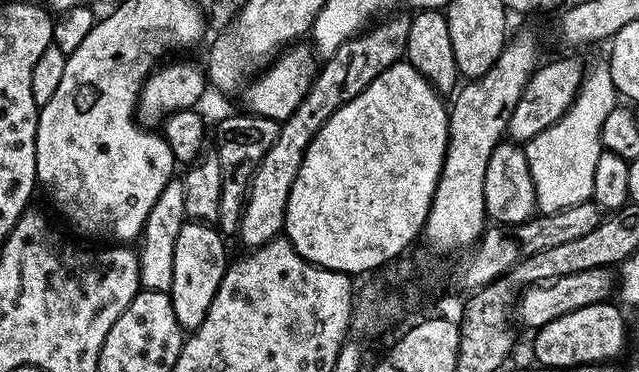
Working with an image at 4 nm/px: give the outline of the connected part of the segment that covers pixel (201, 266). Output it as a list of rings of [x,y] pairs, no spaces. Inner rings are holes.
[[[185,222],[177,234],[177,246],[173,246],[173,282],[170,298],[173,302],[173,314],[184,330],[194,330],[205,322],[209,306],[221,286],[221,278],[227,273],[229,257],[227,244],[218,227],[202,222]]]

